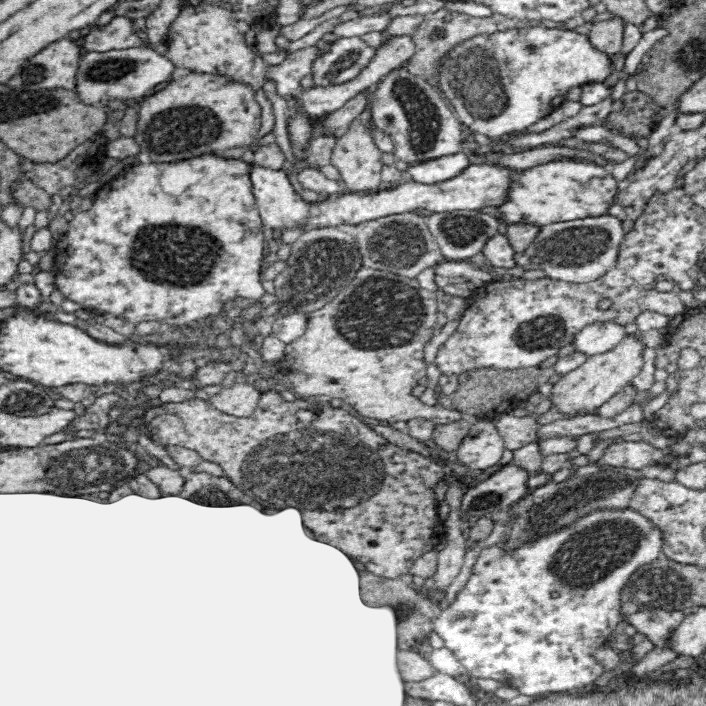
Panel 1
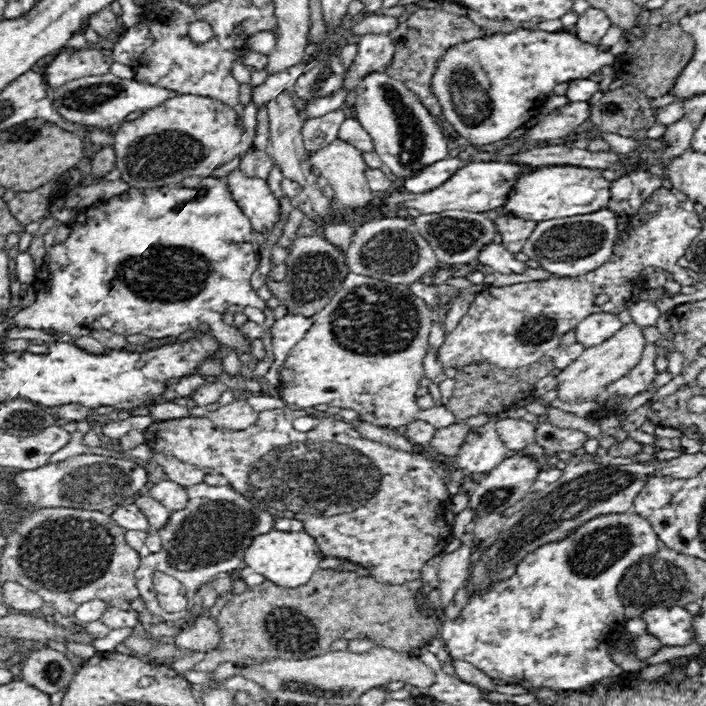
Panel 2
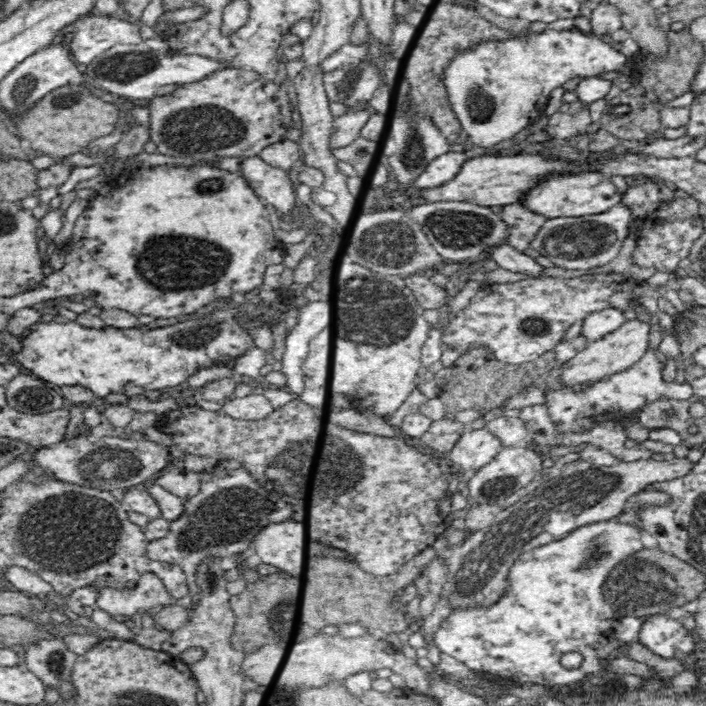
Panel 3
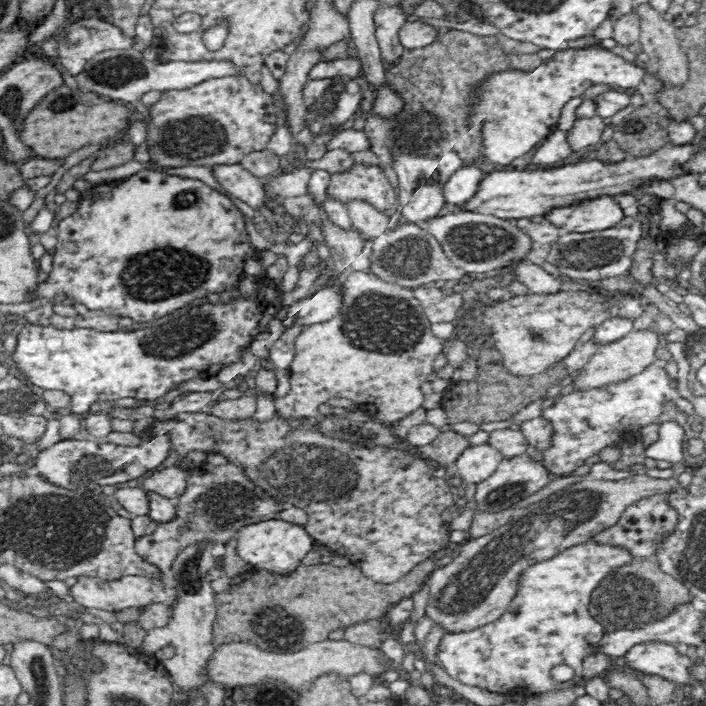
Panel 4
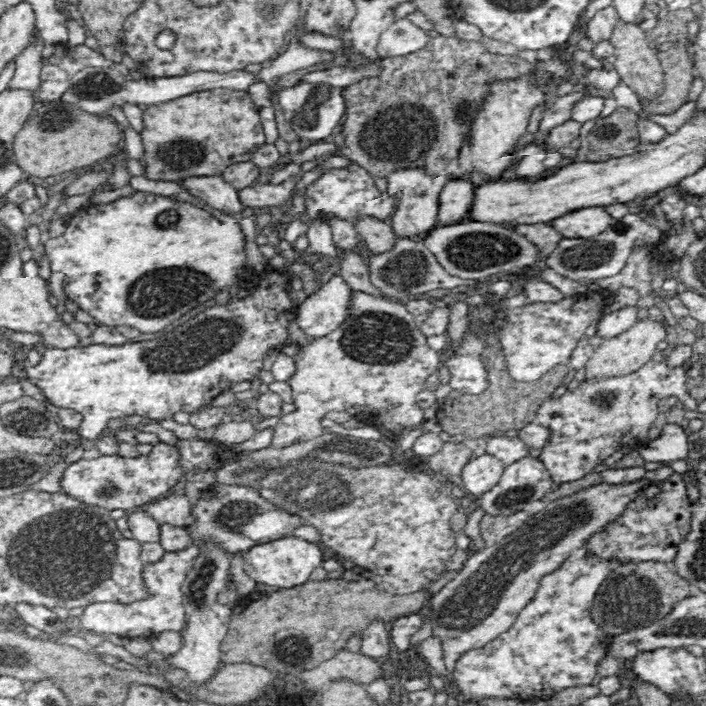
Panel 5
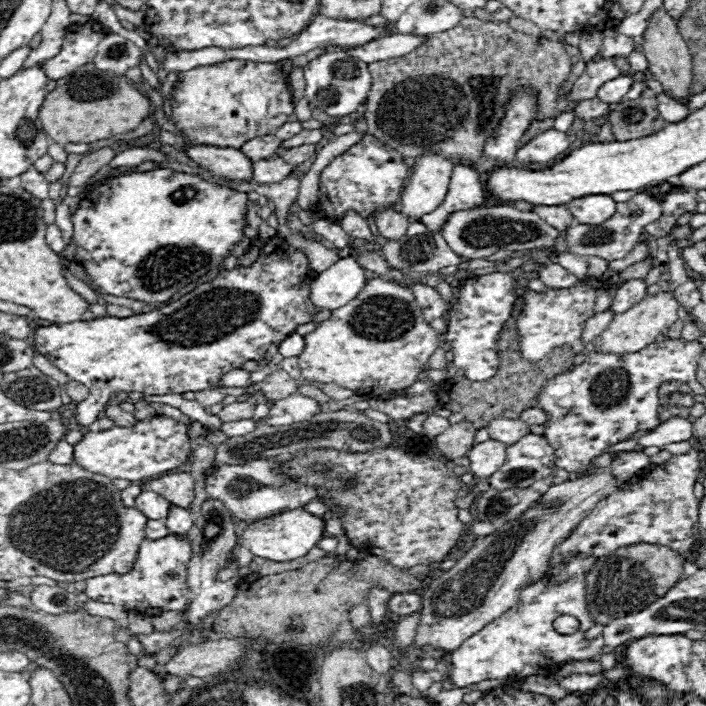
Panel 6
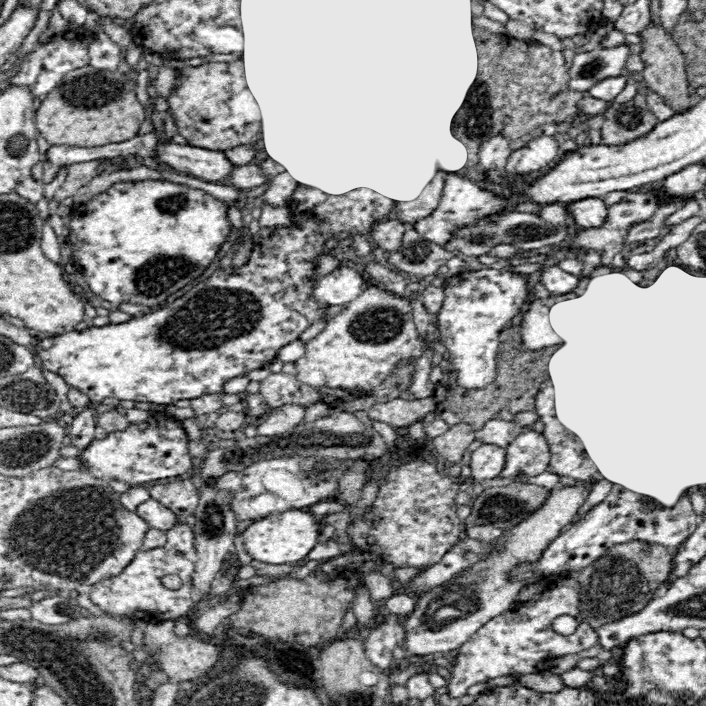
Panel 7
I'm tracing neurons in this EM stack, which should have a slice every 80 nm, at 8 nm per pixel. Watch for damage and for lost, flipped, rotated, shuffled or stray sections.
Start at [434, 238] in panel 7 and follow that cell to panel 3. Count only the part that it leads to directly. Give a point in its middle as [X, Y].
[444, 170]

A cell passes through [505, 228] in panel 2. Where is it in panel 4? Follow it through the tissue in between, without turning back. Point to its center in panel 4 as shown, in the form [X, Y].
[543, 236]

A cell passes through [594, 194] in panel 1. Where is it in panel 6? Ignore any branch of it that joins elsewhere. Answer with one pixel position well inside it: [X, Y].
[591, 209]

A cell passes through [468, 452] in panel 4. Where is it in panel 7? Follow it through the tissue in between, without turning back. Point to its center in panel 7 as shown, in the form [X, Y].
[487, 461]

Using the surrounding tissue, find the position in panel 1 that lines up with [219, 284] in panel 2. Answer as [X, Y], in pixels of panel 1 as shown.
[227, 271]

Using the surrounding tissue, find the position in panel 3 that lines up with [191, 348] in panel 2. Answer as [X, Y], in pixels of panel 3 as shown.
[205, 336]

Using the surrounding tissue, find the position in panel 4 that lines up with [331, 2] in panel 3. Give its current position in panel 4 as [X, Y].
[316, 14]

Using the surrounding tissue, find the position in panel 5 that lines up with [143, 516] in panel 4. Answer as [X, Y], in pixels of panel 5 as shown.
[149, 541]

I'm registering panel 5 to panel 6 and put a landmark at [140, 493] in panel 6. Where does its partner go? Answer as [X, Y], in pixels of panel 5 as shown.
[138, 518]

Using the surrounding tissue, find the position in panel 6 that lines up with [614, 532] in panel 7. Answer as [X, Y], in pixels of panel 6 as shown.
[616, 532]

